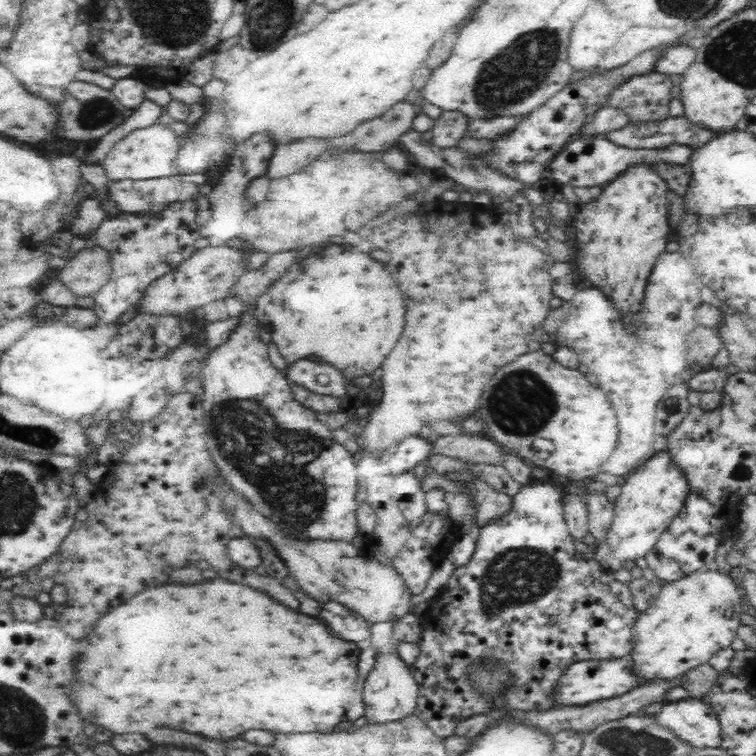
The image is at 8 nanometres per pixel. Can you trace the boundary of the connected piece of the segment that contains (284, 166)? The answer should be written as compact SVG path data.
M310 137L276 145L268 160L265 175L268 178L282 178L296 172L300 162L316 158L318 154L325 154L326 148L334 148L334 146L326 146L328 142L331 141Z

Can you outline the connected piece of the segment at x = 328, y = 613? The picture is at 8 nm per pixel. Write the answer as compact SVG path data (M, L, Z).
M336 601L318 604L312 608L318 616L328 622L330 628L336 635L346 641L357 637L364 640L369 631L368 623L355 611Z

